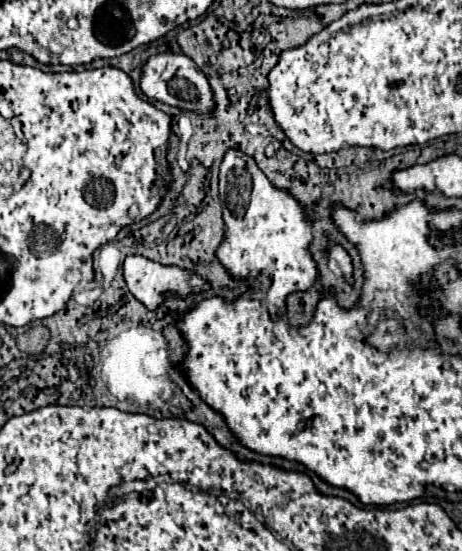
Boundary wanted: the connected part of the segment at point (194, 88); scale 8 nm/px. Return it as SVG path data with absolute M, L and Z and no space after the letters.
M161 52L161 54L151 56L143 64L141 90L147 98L159 100L159 102L165 102L165 104L171 104L171 106L179 106L181 110L195 110L195 112L201 112L201 114L213 110L209 82L205 78L205 74L197 68L197 64L185 54Z

